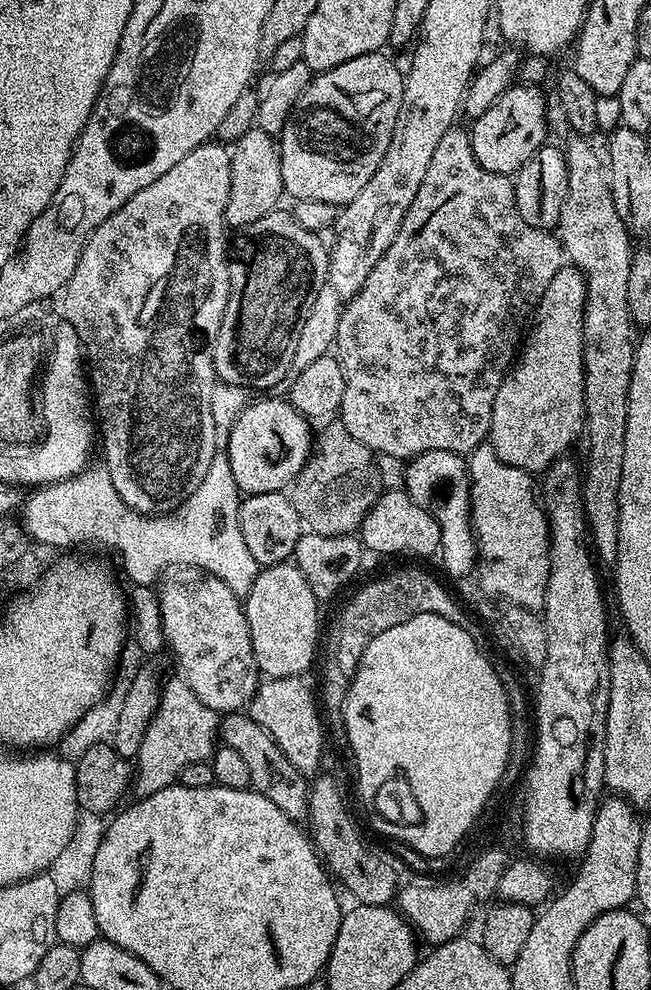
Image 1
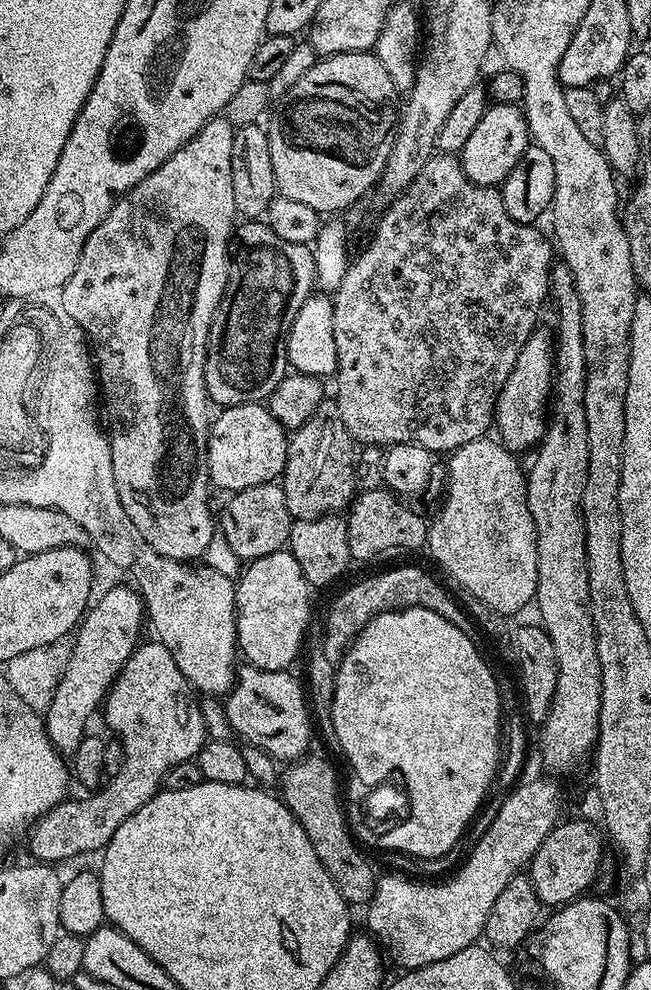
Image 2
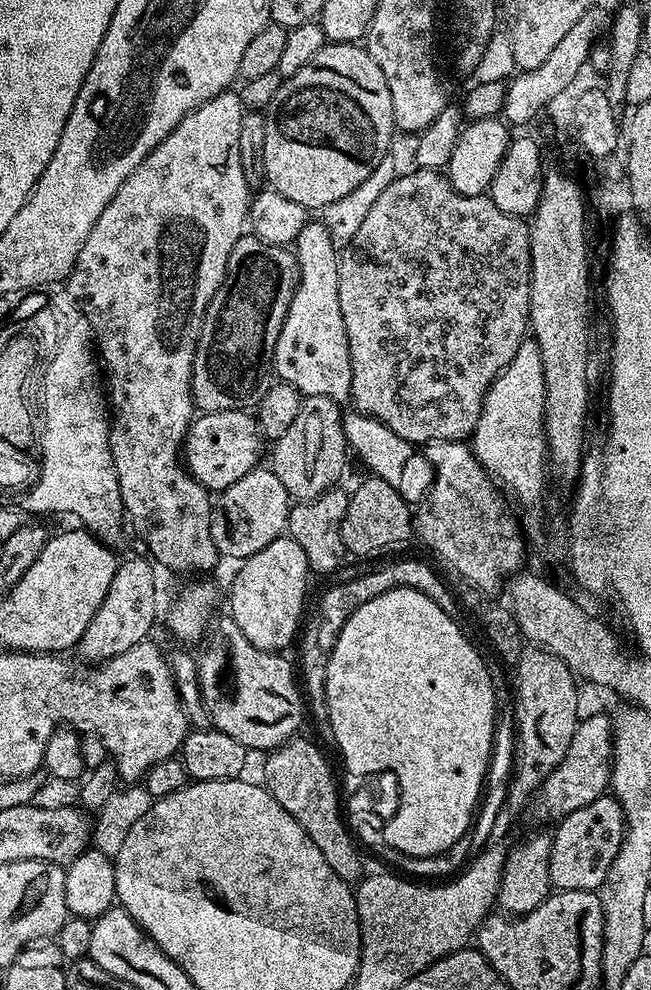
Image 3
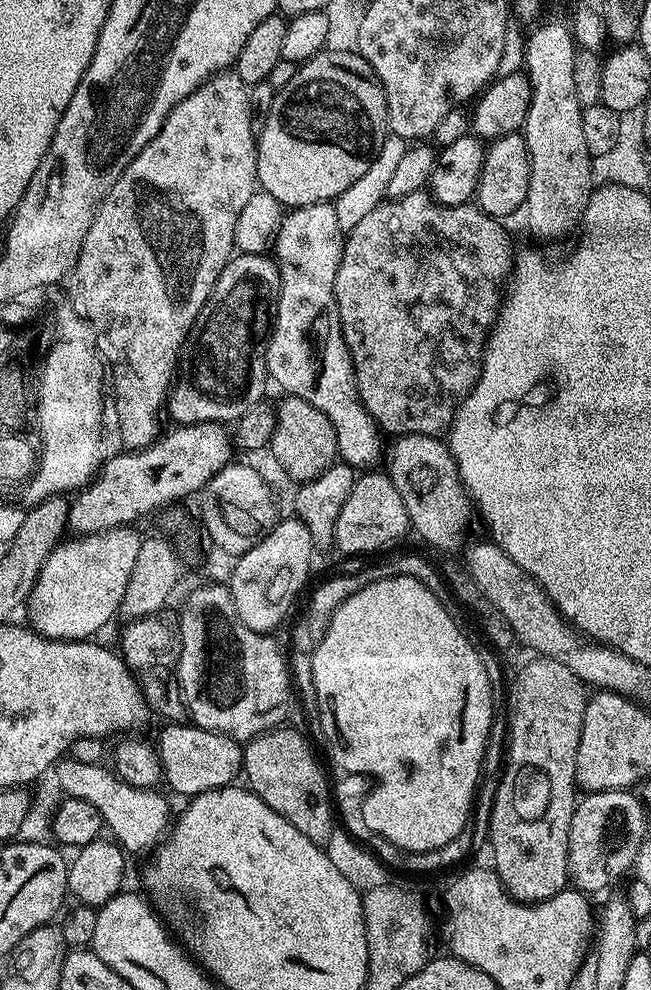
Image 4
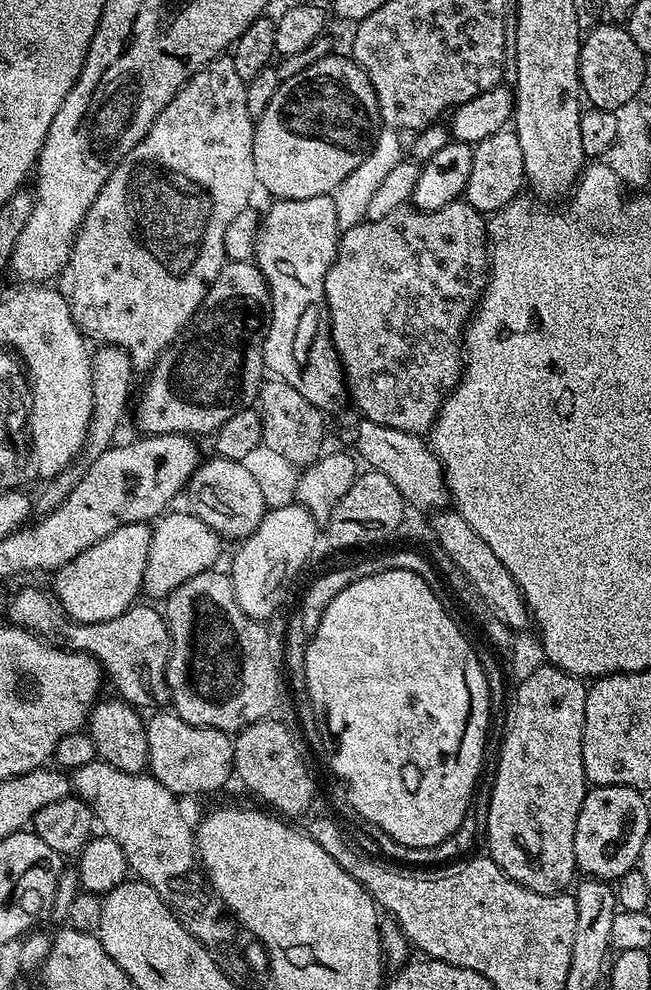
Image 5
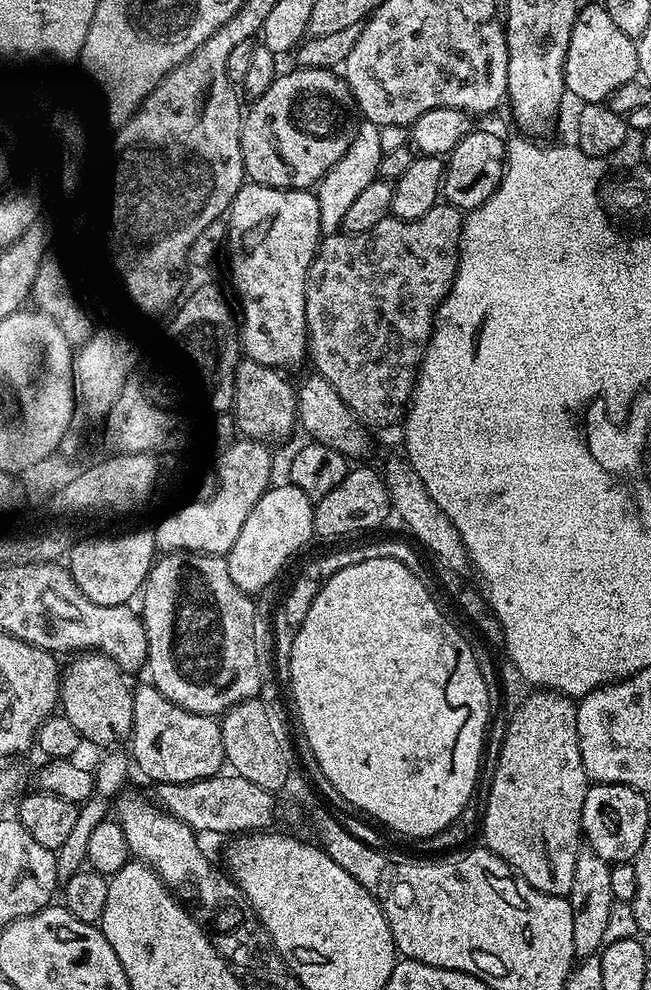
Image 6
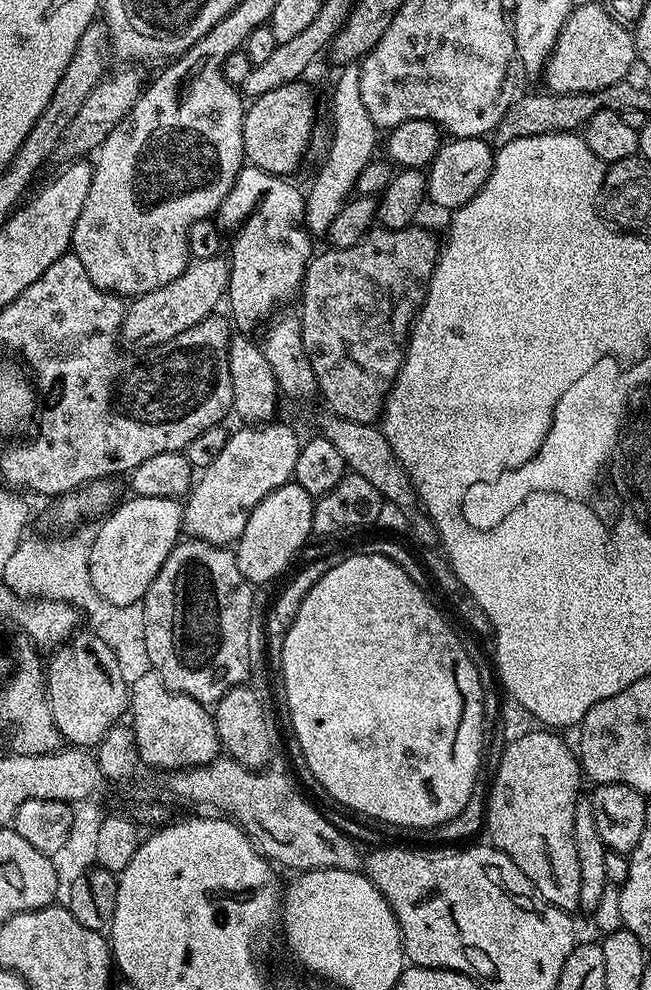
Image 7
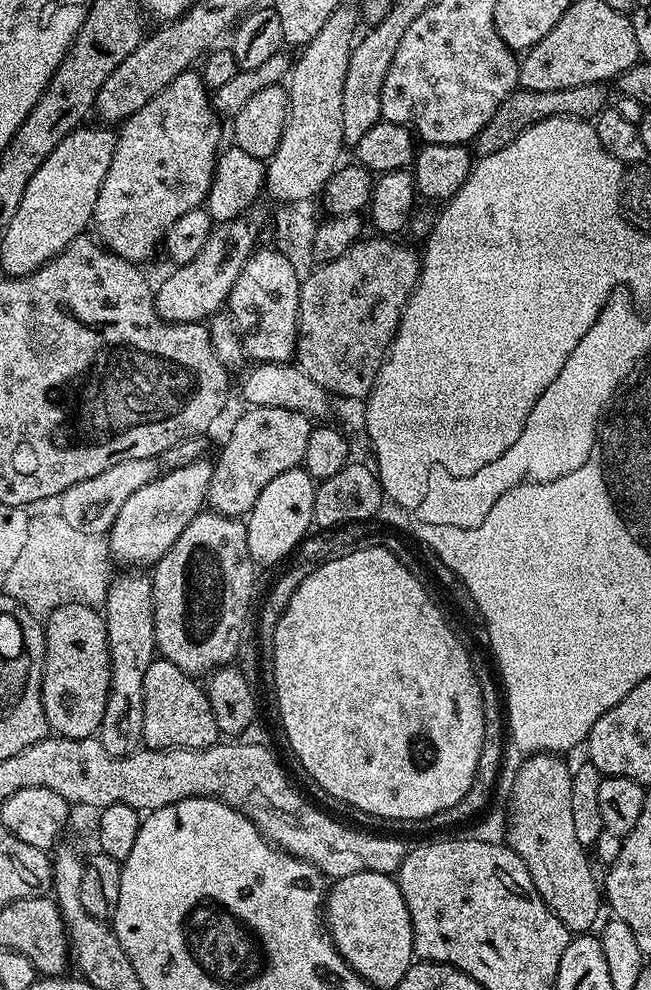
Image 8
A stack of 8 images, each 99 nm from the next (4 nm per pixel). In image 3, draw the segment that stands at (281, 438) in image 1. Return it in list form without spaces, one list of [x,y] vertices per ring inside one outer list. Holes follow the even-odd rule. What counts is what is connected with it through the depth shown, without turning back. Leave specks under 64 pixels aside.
[[[235,408],[197,415],[184,440],[183,463],[191,476],[212,494],[223,494],[232,483],[238,482],[261,463],[260,426],[251,411]]]

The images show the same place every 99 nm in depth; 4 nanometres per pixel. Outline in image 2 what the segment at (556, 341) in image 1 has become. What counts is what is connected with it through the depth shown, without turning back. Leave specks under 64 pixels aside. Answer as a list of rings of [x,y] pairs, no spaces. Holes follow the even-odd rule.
[[[544,326],[537,327],[530,334],[526,346],[518,354],[518,362],[514,362],[514,370],[510,370],[510,378],[502,386],[502,390],[496,399],[496,415],[494,417],[494,428],[498,433],[498,439],[505,448],[511,452],[523,454],[524,451],[535,449],[544,438],[546,417],[550,412],[550,401],[552,398],[552,381],[554,379],[554,336]]]

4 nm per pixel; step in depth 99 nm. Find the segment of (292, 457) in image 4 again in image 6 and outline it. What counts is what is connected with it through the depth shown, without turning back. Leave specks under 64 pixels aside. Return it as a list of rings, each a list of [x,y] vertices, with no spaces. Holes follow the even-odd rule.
[[[245,359],[237,369],[234,415],[236,427],[247,439],[284,440],[298,428],[298,392],[283,371]]]

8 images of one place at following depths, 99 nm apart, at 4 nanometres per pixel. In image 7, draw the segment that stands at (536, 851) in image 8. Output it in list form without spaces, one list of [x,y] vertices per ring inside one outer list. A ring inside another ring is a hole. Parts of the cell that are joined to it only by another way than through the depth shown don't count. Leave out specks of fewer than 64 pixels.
[[[536,730],[540,732],[524,732],[517,740],[512,740],[504,748],[504,753],[500,756],[500,761],[496,764],[496,777],[490,780],[490,791],[486,805],[486,836],[490,841],[491,847],[497,848],[498,851],[504,852],[526,874],[526,878],[532,883],[536,895],[540,896],[546,902],[550,902],[555,908],[560,908],[563,912],[569,914],[575,913],[580,908],[580,899],[578,890],[582,890],[582,874],[578,870],[578,853],[574,850],[574,810],[576,801],[581,799],[580,780],[582,781],[582,769],[577,753],[568,749],[568,744],[563,740],[561,733],[556,730]]]

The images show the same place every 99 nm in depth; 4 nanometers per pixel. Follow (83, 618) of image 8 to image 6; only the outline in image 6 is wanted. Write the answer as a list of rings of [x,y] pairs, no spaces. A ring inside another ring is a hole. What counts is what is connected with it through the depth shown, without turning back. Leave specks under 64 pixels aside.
[[[89,652],[87,654],[80,654],[75,657],[76,660],[73,662],[69,668],[66,668],[66,671],[62,676],[62,714],[68,721],[70,722],[70,726],[74,726],[74,730],[78,730],[78,734],[85,741],[88,740],[92,744],[112,744],[108,746],[116,746],[119,740],[127,741],[132,734],[132,719],[134,718],[134,706],[132,705],[132,693],[133,689],[131,687],[128,688],[128,684],[126,681],[125,673],[120,671],[120,668],[112,659],[108,656],[101,656],[98,652]]]

